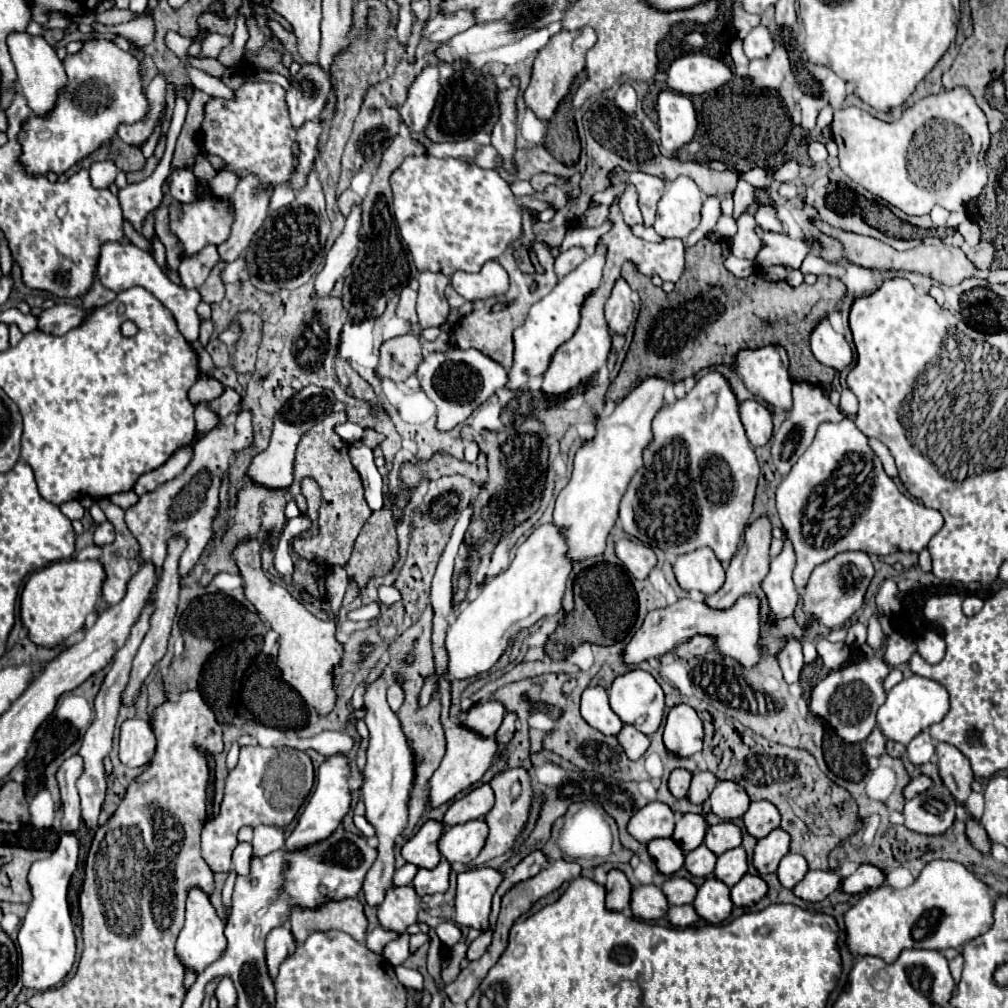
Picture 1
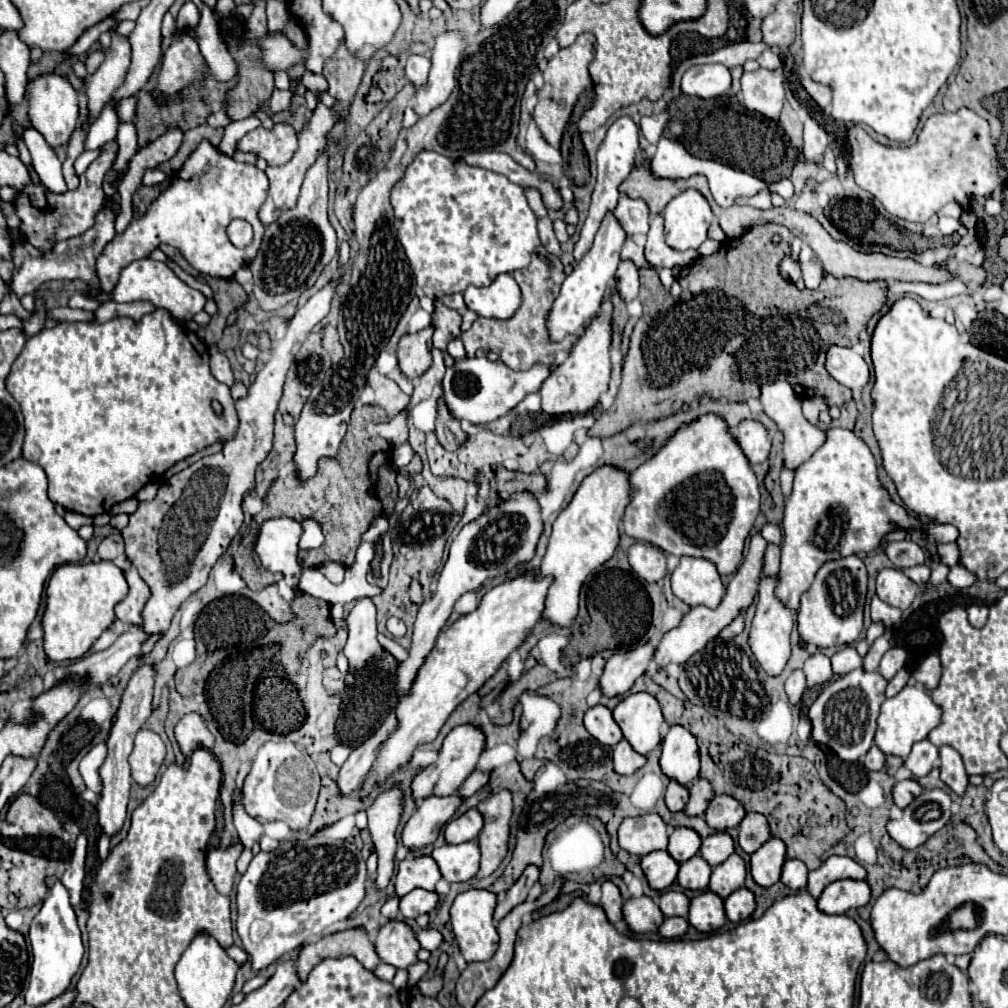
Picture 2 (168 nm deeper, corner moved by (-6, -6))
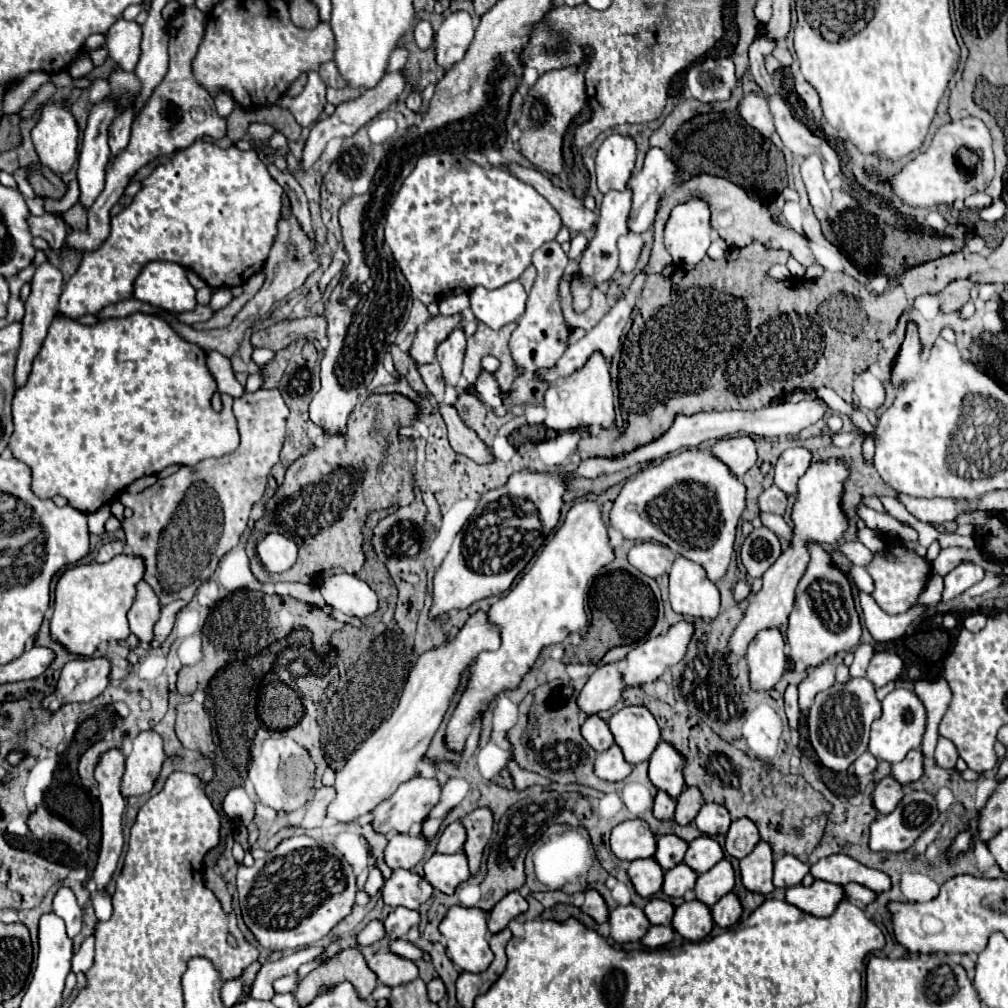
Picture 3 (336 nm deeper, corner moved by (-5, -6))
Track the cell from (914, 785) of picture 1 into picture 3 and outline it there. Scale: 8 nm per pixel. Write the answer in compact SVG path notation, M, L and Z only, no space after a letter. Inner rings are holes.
M884 777L882 781L878 781L872 791L872 805L882 815L892 813L900 799L902 799L902 787L892 777Z

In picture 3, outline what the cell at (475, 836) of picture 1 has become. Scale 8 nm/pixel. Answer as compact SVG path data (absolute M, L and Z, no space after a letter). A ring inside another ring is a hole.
M434 853L426 863L424 863L424 877L426 881L446 893L452 895L454 889L462 883L468 881L470 871L468 871L468 861L464 859L464 853L454 853L454 855L440 855Z

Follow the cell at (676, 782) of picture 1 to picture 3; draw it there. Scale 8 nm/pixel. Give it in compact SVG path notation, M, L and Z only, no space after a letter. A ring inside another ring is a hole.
M658 791L654 797L654 817L660 821L670 821L672 819L672 811L676 809L676 803L672 799L668 799L668 795L664 795L664 791Z

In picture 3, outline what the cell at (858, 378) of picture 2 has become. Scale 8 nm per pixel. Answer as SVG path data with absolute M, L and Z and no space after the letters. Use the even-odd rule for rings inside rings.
M866 371L858 375L854 381L854 397L860 407L876 411L878 407L882 407L886 399L886 389L880 379L876 379L870 371Z

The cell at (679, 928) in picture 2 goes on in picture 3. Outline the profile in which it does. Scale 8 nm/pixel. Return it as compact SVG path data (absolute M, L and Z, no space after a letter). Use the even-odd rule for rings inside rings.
M660 925L660 927L650 927L648 933L640 939L640 943L642 943L644 947L648 947L648 949L660 949L660 947L668 945L668 943L672 941L672 937L674 937L672 927Z

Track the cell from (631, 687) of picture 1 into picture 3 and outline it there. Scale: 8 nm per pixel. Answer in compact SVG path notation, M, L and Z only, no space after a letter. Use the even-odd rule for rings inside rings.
M624 707L608 721L614 743L622 749L630 765L648 761L660 743L660 729L652 713L644 707Z

